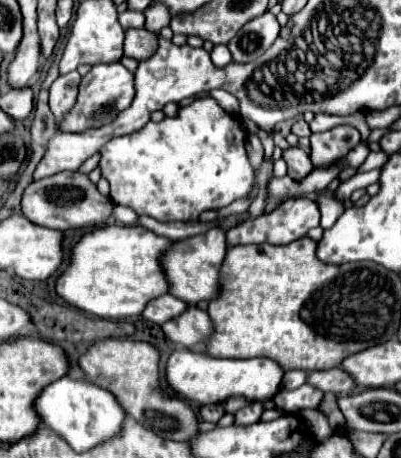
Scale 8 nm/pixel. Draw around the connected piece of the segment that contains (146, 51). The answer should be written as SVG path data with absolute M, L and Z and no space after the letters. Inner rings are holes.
M127 29L125 31L125 57L135 61L145 61L157 51L157 35L145 29Z

